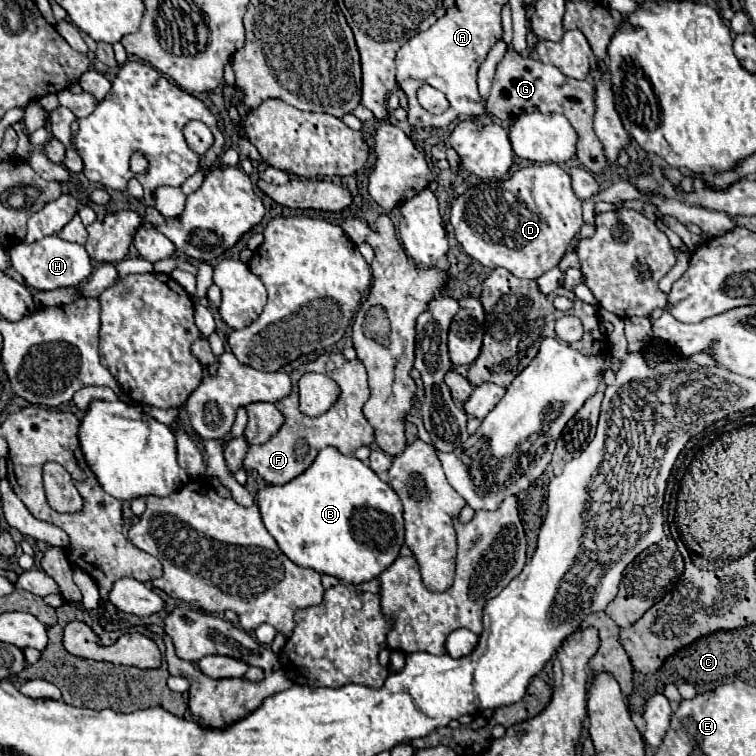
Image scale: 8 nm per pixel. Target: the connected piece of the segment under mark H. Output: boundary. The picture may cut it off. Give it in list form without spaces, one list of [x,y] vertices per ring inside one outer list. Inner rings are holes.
[[[56,235],[44,237],[32,245],[18,243],[10,249],[10,257],[12,257],[12,267],[24,277],[24,281],[34,289],[44,289],[44,291],[58,287],[74,287],[92,273],[92,263],[86,249],[78,243],[64,241]]]

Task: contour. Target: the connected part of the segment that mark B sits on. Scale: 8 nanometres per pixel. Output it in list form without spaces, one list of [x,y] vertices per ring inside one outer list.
[[[324,447],[318,457],[314,459],[314,463],[304,471],[300,473],[298,477],[294,477],[292,481],[284,483],[284,485],[266,485],[262,487],[258,493],[256,493],[256,503],[260,507],[260,513],[262,513],[262,519],[264,519],[264,525],[266,529],[270,531],[270,535],[276,539],[278,547],[282,549],[282,553],[296,565],[300,567],[310,567],[318,573],[328,573],[328,575],[334,575],[346,583],[362,583],[362,581],[370,581],[374,577],[378,577],[388,565],[392,565],[392,561],[398,557],[400,553],[400,547],[404,545],[404,519],[402,519],[402,503],[398,499],[398,495],[394,493],[394,489],[384,483],[368,465],[364,465],[360,459],[356,459],[354,455],[344,455],[340,453],[336,447]]]

